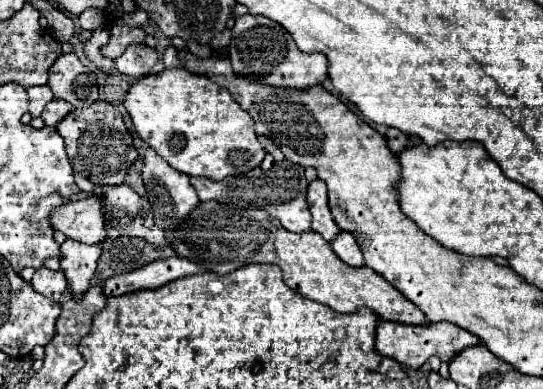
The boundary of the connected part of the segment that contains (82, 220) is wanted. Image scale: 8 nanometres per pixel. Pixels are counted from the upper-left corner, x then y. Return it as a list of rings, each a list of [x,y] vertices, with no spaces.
[[[90,195],[86,199],[62,205],[56,213],[52,213],[52,225],[74,241],[88,245],[104,241],[104,197]]]

